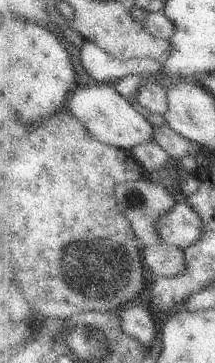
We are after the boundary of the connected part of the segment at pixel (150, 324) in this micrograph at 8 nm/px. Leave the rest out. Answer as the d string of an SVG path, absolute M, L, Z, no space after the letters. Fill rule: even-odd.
M132 303L126 306L121 316L122 328L129 334L136 337L139 341L151 347L159 326L156 326L154 311L152 308L143 306L141 303Z

